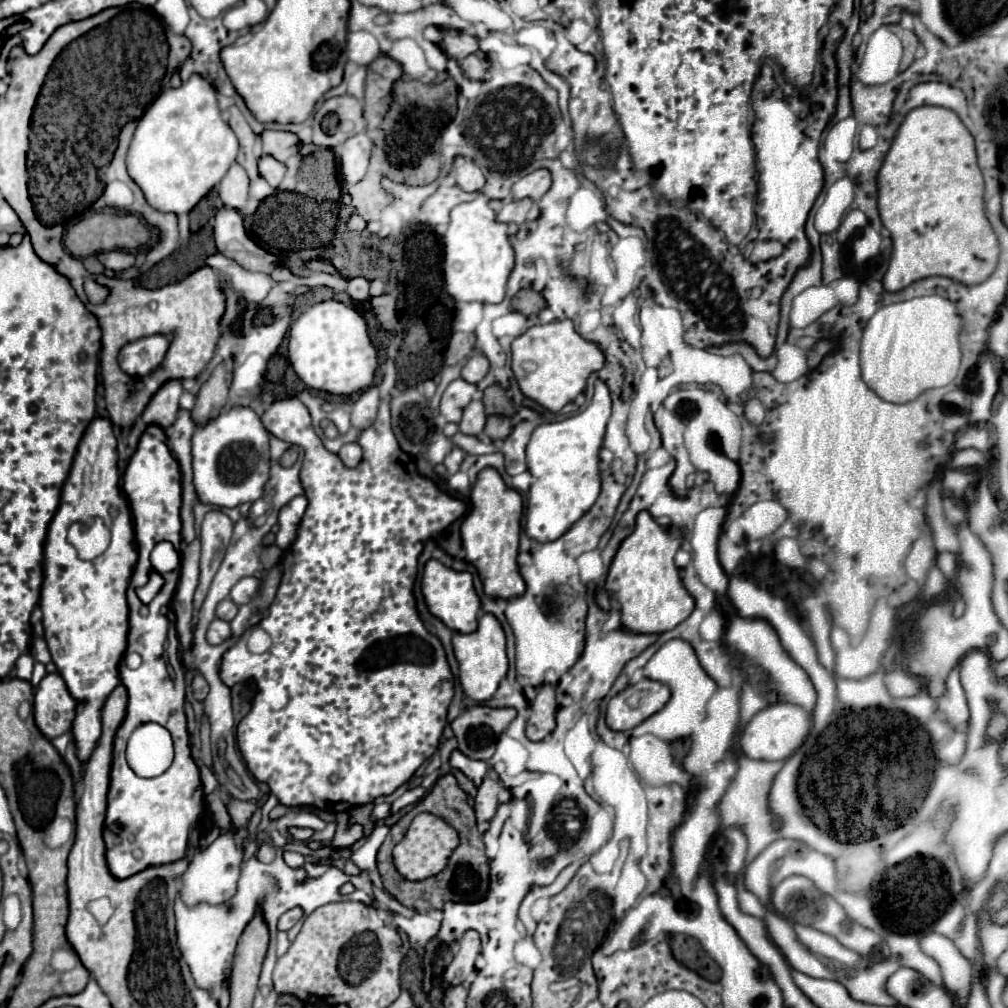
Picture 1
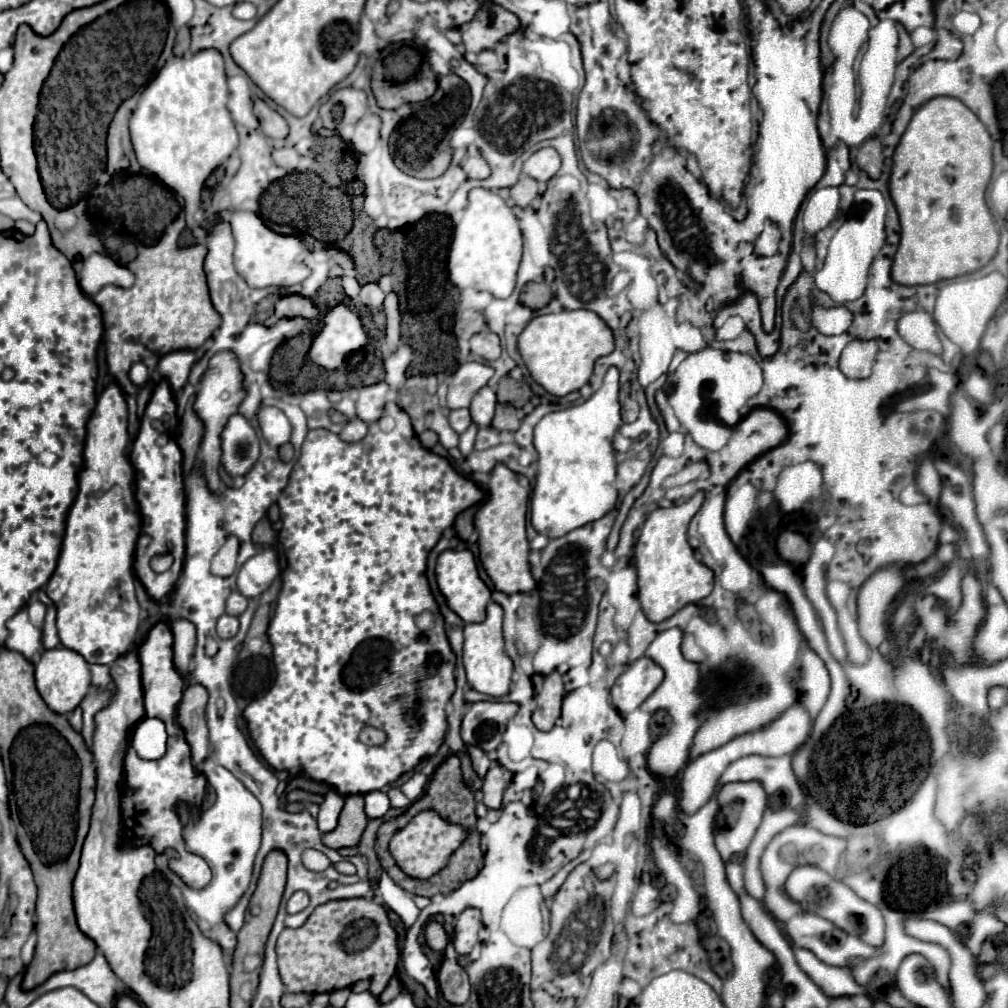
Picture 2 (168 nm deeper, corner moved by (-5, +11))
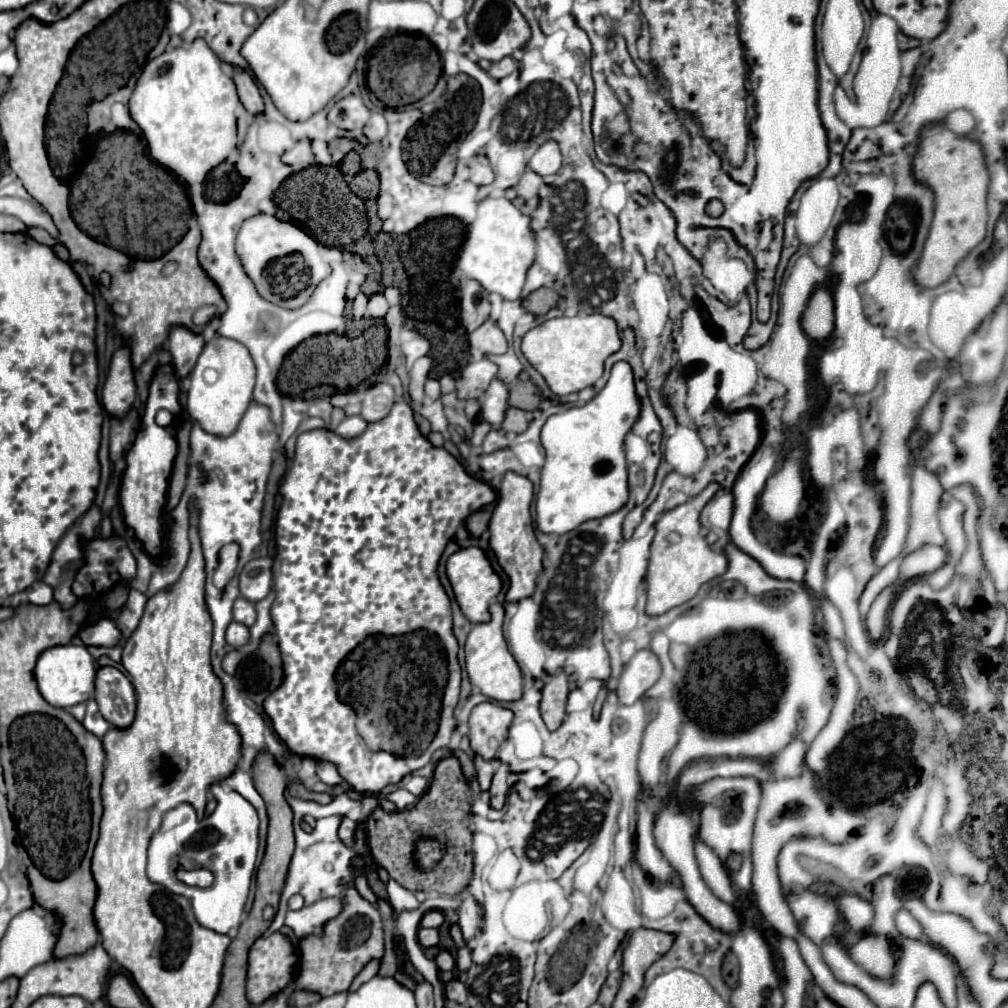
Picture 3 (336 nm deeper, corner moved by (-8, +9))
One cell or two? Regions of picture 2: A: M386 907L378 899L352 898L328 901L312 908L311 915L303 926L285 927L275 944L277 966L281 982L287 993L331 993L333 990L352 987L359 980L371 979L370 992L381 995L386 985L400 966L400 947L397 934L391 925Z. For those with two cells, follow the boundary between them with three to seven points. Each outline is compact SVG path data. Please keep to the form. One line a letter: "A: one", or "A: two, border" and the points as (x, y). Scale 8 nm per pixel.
A: one

